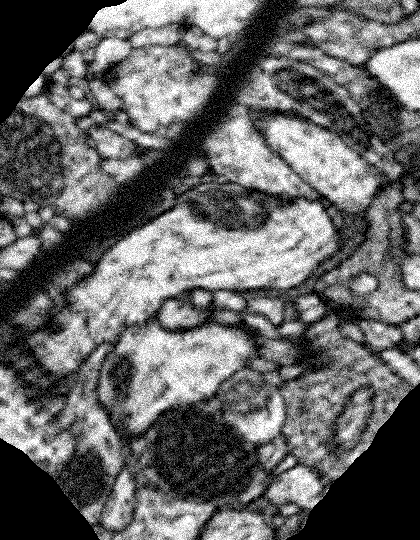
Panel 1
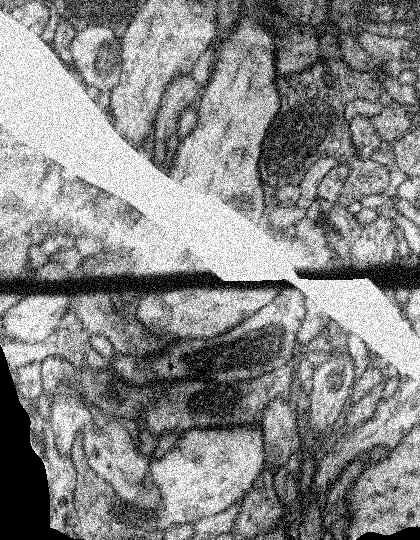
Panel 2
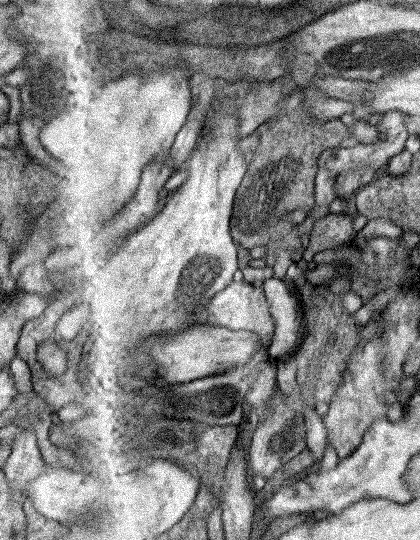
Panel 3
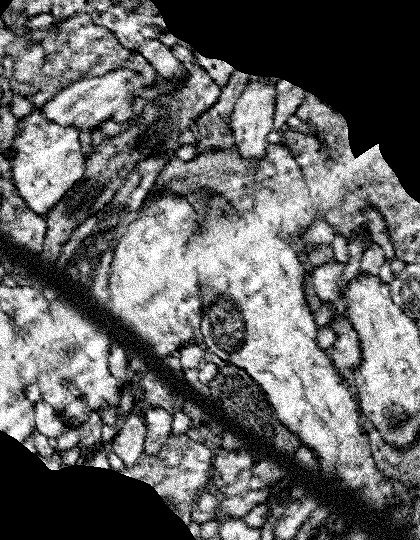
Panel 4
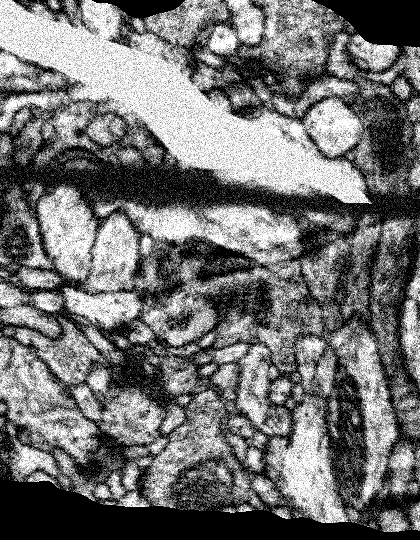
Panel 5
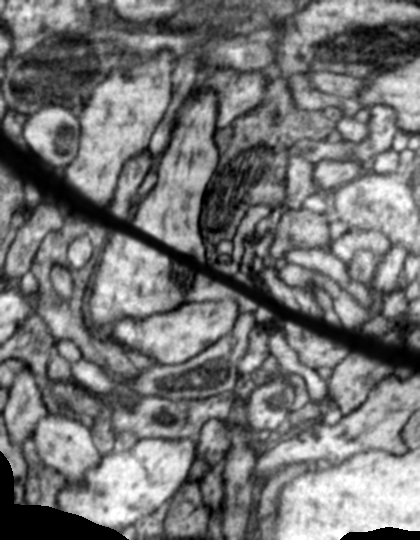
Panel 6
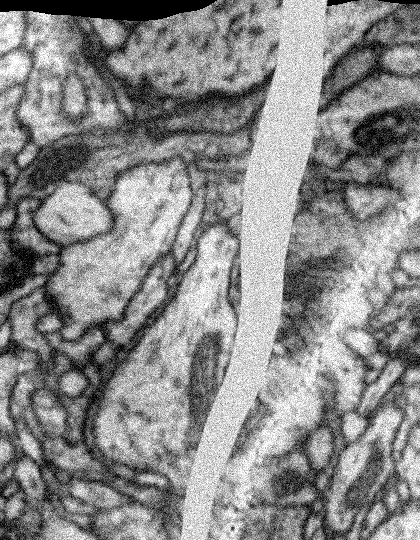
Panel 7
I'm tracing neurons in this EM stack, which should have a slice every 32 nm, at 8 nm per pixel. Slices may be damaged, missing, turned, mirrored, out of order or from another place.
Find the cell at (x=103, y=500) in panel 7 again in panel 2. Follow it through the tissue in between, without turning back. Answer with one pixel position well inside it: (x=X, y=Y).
(x=261, y=345)

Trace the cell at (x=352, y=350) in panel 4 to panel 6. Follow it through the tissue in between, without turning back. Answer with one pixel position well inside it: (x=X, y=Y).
(x=133, y=175)

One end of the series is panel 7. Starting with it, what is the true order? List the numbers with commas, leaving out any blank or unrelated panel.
7, 5, 3, 6, 2, 4, 1

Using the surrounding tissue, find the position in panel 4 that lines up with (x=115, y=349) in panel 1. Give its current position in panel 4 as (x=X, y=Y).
(x=376, y=429)

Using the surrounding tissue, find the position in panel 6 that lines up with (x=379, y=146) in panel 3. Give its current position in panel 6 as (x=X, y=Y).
(x=364, y=143)

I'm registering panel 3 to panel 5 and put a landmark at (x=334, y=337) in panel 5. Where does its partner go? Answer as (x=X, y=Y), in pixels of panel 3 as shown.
(x=297, y=81)

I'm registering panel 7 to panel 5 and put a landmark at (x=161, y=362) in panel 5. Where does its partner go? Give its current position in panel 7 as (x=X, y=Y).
(x=392, y=322)

